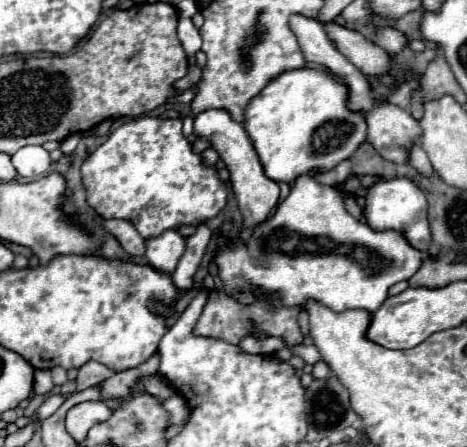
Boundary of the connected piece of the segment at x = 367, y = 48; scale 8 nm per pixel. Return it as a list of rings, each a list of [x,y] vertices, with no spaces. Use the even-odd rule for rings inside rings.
[[[326,24],[324,30],[328,32],[330,40],[336,42],[336,48],[362,72],[368,72],[366,76],[376,78],[382,74],[388,74],[392,64],[394,64],[394,56],[390,56],[384,48],[380,48],[376,42],[368,40],[364,34],[350,30],[350,28],[342,28],[336,24]]]

